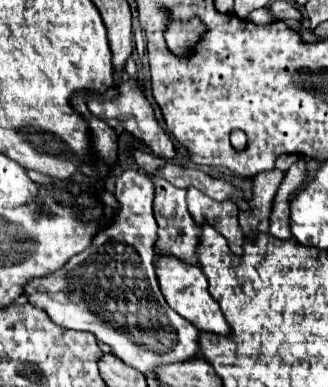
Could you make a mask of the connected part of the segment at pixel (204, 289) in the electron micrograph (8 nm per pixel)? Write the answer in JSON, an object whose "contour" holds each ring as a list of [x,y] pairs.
{"contour":[[[158,257],[156,275],[158,275],[160,289],[162,289],[162,295],[164,295],[166,303],[178,315],[182,315],[186,321],[190,321],[198,331],[216,333],[216,335],[230,335],[232,333],[230,325],[226,323],[226,319],[220,311],[220,305],[208,293],[208,279],[198,265],[188,265],[184,261],[176,259],[176,257]]]}

